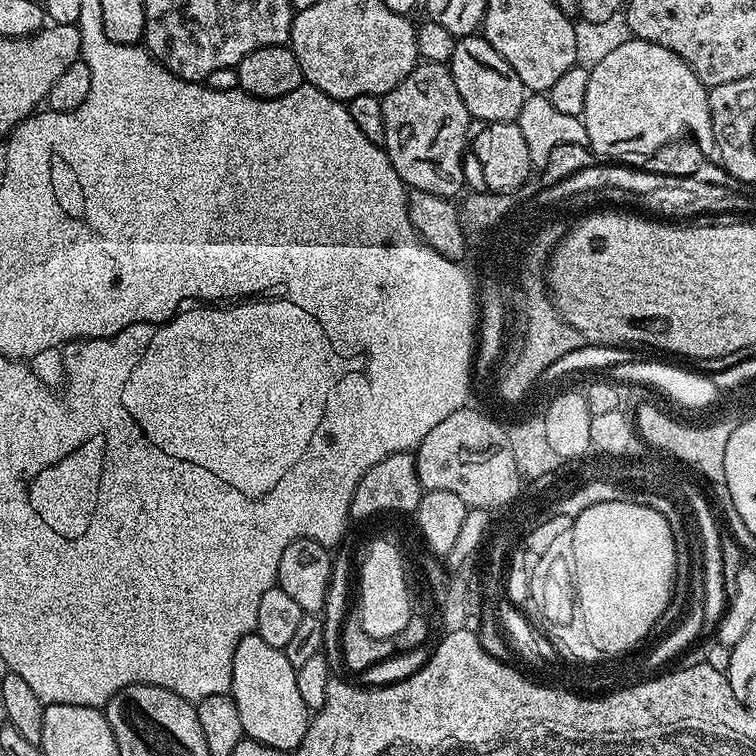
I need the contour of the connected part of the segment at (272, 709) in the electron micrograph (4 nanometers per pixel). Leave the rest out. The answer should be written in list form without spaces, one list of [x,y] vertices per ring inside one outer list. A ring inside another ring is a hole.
[[[255,634],[244,636],[242,642],[238,642],[238,650],[234,650],[230,695],[238,706],[247,739],[274,746],[285,754],[291,753],[302,742],[310,713],[298,694],[296,668],[286,658],[283,648],[270,646]]]

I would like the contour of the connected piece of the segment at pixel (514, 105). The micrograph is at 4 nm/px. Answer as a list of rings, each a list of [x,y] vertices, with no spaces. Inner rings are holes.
[[[483,35],[459,37],[454,46],[452,59],[447,63],[458,86],[458,95],[466,102],[466,110],[473,121],[497,124],[507,120],[519,121],[520,111],[526,99],[524,84],[514,74],[510,62],[484,40]]]

